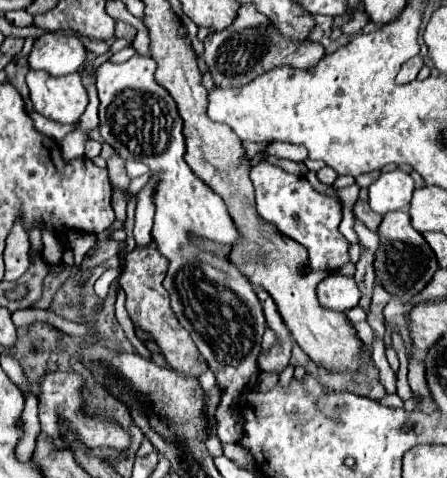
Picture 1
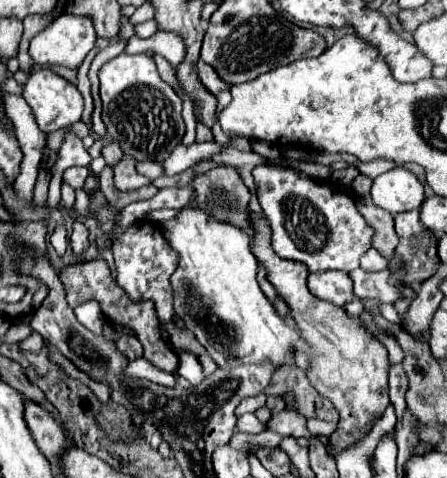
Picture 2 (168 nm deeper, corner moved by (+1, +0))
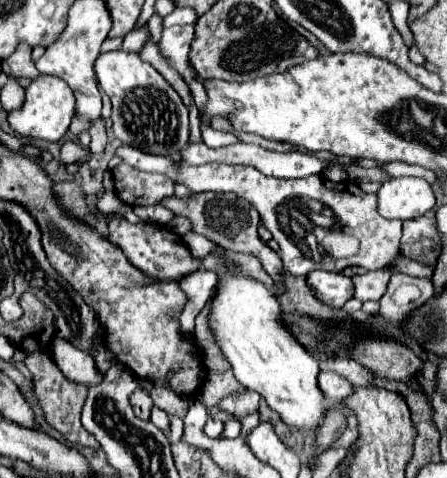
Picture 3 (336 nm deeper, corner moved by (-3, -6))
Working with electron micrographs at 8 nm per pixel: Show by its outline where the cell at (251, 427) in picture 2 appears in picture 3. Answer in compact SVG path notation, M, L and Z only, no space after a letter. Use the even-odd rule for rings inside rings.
M231 419L224 424L223 434L221 434L220 438L234 439L240 435L241 430L241 422L236 419Z

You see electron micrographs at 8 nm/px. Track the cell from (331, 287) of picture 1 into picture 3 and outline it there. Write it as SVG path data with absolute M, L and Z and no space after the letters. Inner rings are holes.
M313 270L307 274L307 284L317 300L329 304L331 308L343 308L343 304L353 296L353 282L345 274Z

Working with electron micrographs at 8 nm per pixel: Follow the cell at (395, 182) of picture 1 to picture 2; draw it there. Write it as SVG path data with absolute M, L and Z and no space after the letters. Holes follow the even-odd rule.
M403 166L377 176L373 180L371 198L379 208L387 210L393 216L399 212L417 210L425 200L423 184L415 178L413 172Z

